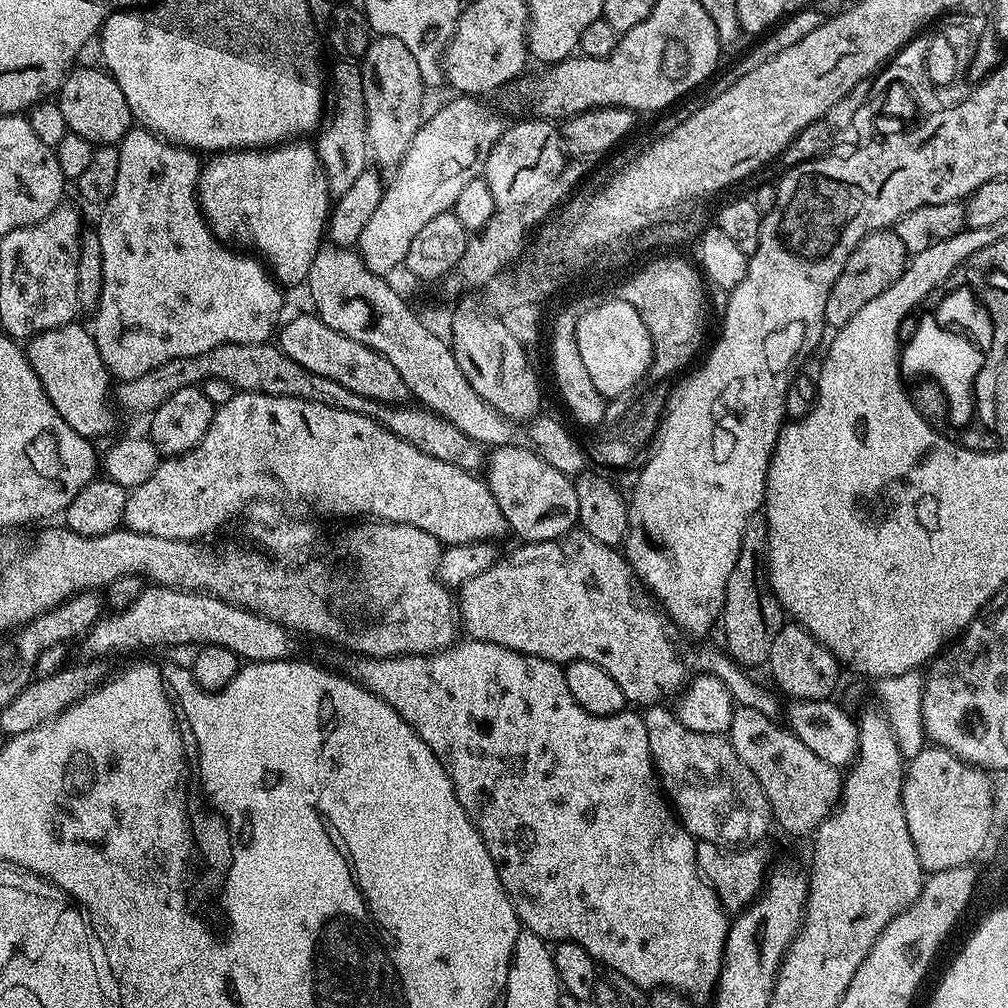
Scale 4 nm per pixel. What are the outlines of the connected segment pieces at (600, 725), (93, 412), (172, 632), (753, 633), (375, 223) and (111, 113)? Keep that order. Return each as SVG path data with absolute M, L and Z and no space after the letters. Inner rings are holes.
M464 638L440 652L431 652L429 656L348 654L345 657L343 675L390 705L415 730L418 738L422 738L422 742L426 742L426 746L434 750L438 762L442 762L454 786L454 794L458 802L462 802L462 810L466 810L470 822L480 831L486 850L498 870L498 878L506 894L512 899L514 910L525 928L545 942L573 940L603 967L605 964L605 969L624 974L630 982L645 990L671 988L689 1001L707 1001L715 993L724 965L724 947L728 938L730 916L724 911L712 885L700 874L700 868L696 864L697 841L684 829L660 787L656 765L653 764L650 754L650 738L646 734L644 718L639 711L625 710L613 716L590 714L582 710L578 702L574 702L574 694L570 694L570 686L566 686L561 665L537 656L515 652L494 642Z
M80 322L63 324L54 330L39 332L27 341L28 361L46 390L46 398L62 414L66 426L70 426L79 436L97 438L108 436L116 428L117 413L110 402L110 377L108 368L98 354L96 339Z
M148 586L140 596L133 600L128 607L113 611L105 615L82 636L79 641L81 657L109 658L115 652L134 652L138 648L160 648L163 644L196 644L203 646L213 644L222 646L226 650L234 650L234 654L244 662L258 660L286 660L289 659L288 636L289 629L278 622L270 622L270 618L262 618L245 608L234 606L230 602L222 602L217 596L209 592L187 592L181 588L161 588Z
M757 514L749 518L746 530L742 530L738 562L734 562L730 582L726 582L726 598L722 613L725 644L723 647L735 663L748 670L753 670L752 668L758 667L759 664L760 667L767 665L770 642L774 642L774 634L778 634L778 630L786 623L786 613L768 584L767 550L768 523L764 515Z
M457 95L456 100L444 104L436 113L429 115L421 123L418 134L406 152L400 165L397 165L387 181L382 202L378 202L378 210L366 222L366 230L362 230L358 253L364 264L373 274L387 277L397 267L403 265L406 258L406 250L410 250L410 242L414 242L415 236L433 220L438 214L451 212L458 202L458 194L468 183L481 179L486 162L490 158L490 150L494 150L494 142L502 138L506 127L506 120L503 120L496 112L491 112L479 99Z
M73 67L60 86L58 103L62 110L62 118L66 118L69 132L86 138L94 146L119 145L120 139L134 124L132 111L126 102L126 94L118 90L118 82L103 67L80 67Z

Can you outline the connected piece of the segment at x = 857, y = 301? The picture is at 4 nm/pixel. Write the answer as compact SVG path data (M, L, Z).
M894 230L871 232L858 246L854 246L854 254L846 258L846 266L842 266L842 274L834 282L830 290L830 298L826 298L825 325L829 328L840 329L858 314L870 302L870 298L878 298L886 286L898 282L898 278L904 273L904 267L908 265L910 253L906 246L902 246L902 238Z

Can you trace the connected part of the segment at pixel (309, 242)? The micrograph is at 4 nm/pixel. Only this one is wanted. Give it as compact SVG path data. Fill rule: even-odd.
M285 142L263 150L242 148L234 152L217 152L207 157L200 170L200 181L196 183L196 199L200 201L200 210L212 233L229 245L247 246L263 259L273 277L284 286L305 283L311 263L325 239L334 203L316 149L311 143L304 143L308 142Z

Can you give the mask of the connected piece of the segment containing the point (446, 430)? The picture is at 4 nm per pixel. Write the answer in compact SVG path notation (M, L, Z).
M272 342L223 344L214 346L214 350L206 354L162 362L162 366L154 366L154 370L150 370L150 374L142 374L142 378L117 383L114 388L114 400L121 413L133 412L136 416L148 418L158 410L158 406L162 406L162 402L166 402L166 398L174 398L178 390L202 386L210 378L223 378L241 392L261 392L271 396L298 398L318 402L318 406L330 406L334 410L362 414L390 430L390 434L398 434L398 438L410 442L410 446L414 446L422 454L430 454L430 458L450 462L450 466L458 466L473 474L479 473L486 464L485 449L478 442L474 442L474 438L466 438L466 434L462 434L462 430L458 430L454 422L446 422L446 418L423 406L411 408L411 403L408 402L383 404L369 396L354 394L354 390L346 390L342 382L334 382L334 378L322 378L322 374L314 374L304 366L298 366L298 362L291 360Z

